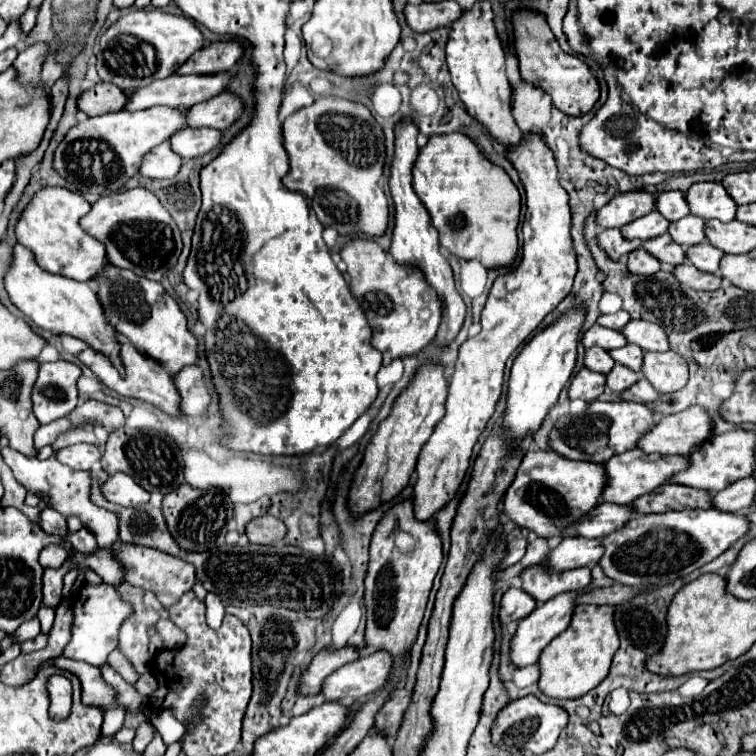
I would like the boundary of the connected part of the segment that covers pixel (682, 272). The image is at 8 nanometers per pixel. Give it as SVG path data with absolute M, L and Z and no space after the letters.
M690 263L676 265L676 267L672 269L672 275L674 275L680 283L684 283L684 285L696 289L696 291L716 291L716 289L720 287L720 283L722 283L722 277L720 277L720 275L698 271L698 269L692 267Z

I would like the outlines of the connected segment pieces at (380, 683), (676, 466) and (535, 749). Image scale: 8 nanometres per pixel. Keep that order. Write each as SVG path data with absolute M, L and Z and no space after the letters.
M388 651L360 657L356 663L348 663L334 671L326 679L322 695L326 701L362 701L386 685L392 665L394 657Z
M634 447L632 451L624 451L622 455L614 455L608 463L604 463L606 475L608 475L608 485L602 493L602 501L618 503L618 505L628 505L636 501L640 495L646 495L654 491L656 487L664 485L672 475L684 471L688 467L688 457L684 455L652 455L640 451L640 447Z
M526 695L522 699L516 699L512 703L508 703L496 717L496 727L492 729L492 741L508 751L532 751L536 755L550 751L558 737L560 731L566 727L568 723L568 713L558 707L558 705L550 705L550 703L542 703L538 697L534 695Z

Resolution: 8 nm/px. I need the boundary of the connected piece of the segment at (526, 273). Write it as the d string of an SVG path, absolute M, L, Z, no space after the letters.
M522 135L516 147L506 147L506 159L510 159L526 189L522 261L516 271L496 279L482 311L482 333L468 339L460 347L456 371L448 387L446 415L422 447L416 465L418 481L414 485L414 513L420 521L432 519L432 515L436 515L448 499L458 493L460 481L470 465L472 447L482 435L502 395L506 359L570 293L576 275L576 255L570 239L568 193L558 183L558 169L552 149L546 147L542 135Z

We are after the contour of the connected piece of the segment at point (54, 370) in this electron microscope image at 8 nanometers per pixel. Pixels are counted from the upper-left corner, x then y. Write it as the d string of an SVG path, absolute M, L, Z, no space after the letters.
M64 359L54 363L40 363L40 375L32 391L32 401L34 415L42 425L74 411L78 403L76 381L80 375L82 369L76 363Z

